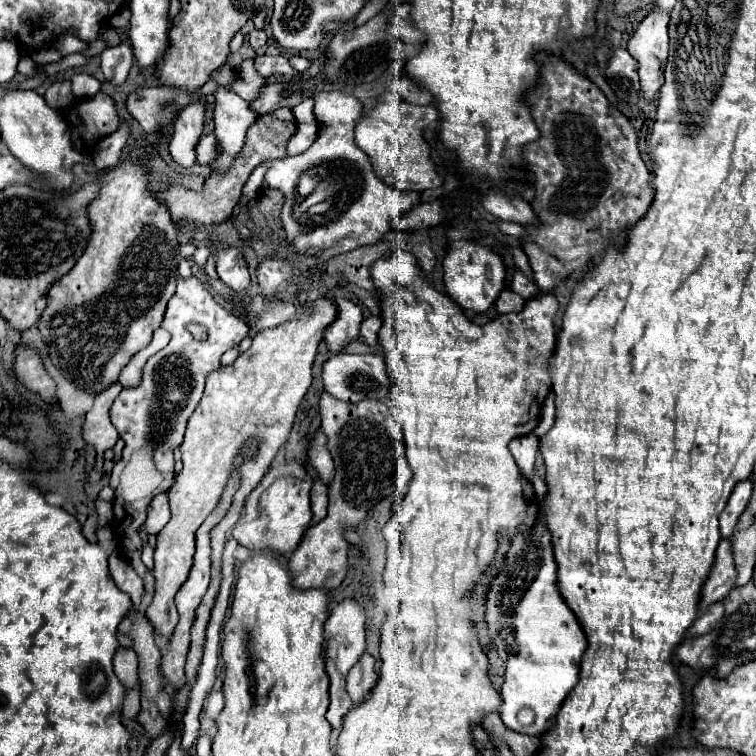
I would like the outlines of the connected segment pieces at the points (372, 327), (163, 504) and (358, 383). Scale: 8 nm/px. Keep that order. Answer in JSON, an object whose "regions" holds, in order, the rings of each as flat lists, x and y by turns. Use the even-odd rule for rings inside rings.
{"regions":[[[367,317,361,323,359,329,359,341,365,345,375,345,377,343,377,331,381,327,381,319,379,317]],[[157,493,155,499,151,501,147,509,147,521,145,521,145,531,157,535,169,521,169,503,167,503,167,493]],[[337,353,331,355,323,367,321,367,321,377,325,391,331,393,333,397,341,401,363,401,363,399,389,399,391,391,391,377,385,367,385,359,379,353,365,353,365,355,351,355,351,353]]]}

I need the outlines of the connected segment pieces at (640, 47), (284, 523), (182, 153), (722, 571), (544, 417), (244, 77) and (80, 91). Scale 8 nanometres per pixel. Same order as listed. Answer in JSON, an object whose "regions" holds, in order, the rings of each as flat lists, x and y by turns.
{"regions":[[[651,7,629,39,627,51,639,63,641,95,655,99,663,85,663,69,669,53,669,13]],[[285,461,269,467,259,485,249,493,241,519,231,529,231,535,247,549,273,549,277,553,291,553,305,529,309,527,313,513,309,507,309,491,313,479,299,461]],[[197,101,183,107,173,125,175,133,171,137,169,151,171,157,183,167,195,165,195,147,203,133,203,119,205,119,205,107,203,103]],[[721,539,715,553,715,565,701,591,701,605,723,601,733,587,735,587,735,563,731,557,731,539]],[[551,393,551,395,547,395,547,399,545,399,543,411,541,411,541,423,539,423,537,429,533,431,537,437,545,435,547,429,551,429,551,425,553,425,553,415,555,415,555,405,553,405,553,393]],[[245,59,233,67,233,81,229,83,229,89,251,103,259,97,263,83,265,79,255,71,253,59]],[[77,73,71,77,71,89,79,97,93,97,99,91,99,81,93,75]]]}

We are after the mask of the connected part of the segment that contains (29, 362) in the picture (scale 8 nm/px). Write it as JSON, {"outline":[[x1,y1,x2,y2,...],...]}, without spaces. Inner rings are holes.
{"outline":[[23,347,15,351,15,373,29,391,39,393,45,401,55,401,55,381,49,377,35,351]]}

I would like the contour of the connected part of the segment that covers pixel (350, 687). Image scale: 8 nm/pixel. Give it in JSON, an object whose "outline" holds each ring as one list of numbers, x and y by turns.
{"outline":[[365,651,363,657,359,657,359,661,347,673,347,693,351,695,355,705,367,697,367,693,375,685,375,679,377,679,375,659]]}

